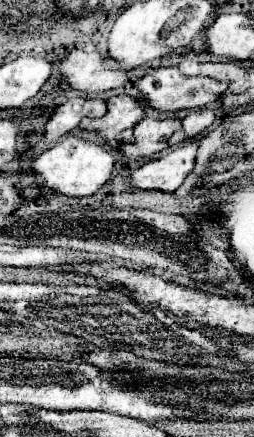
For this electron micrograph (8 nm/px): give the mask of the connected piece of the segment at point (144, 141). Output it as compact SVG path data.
M144 118L134 128L134 142L122 144L120 152L132 160L160 154L168 148L168 138L180 128L180 120L152 120Z

